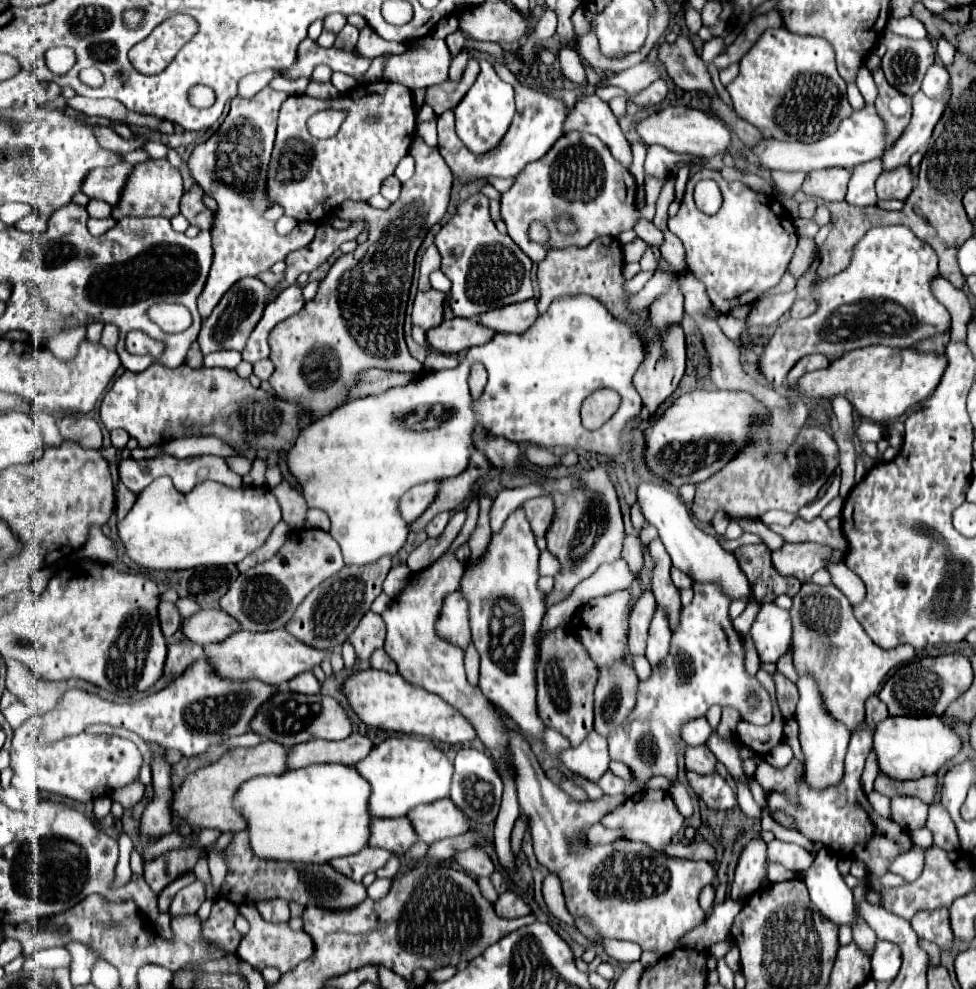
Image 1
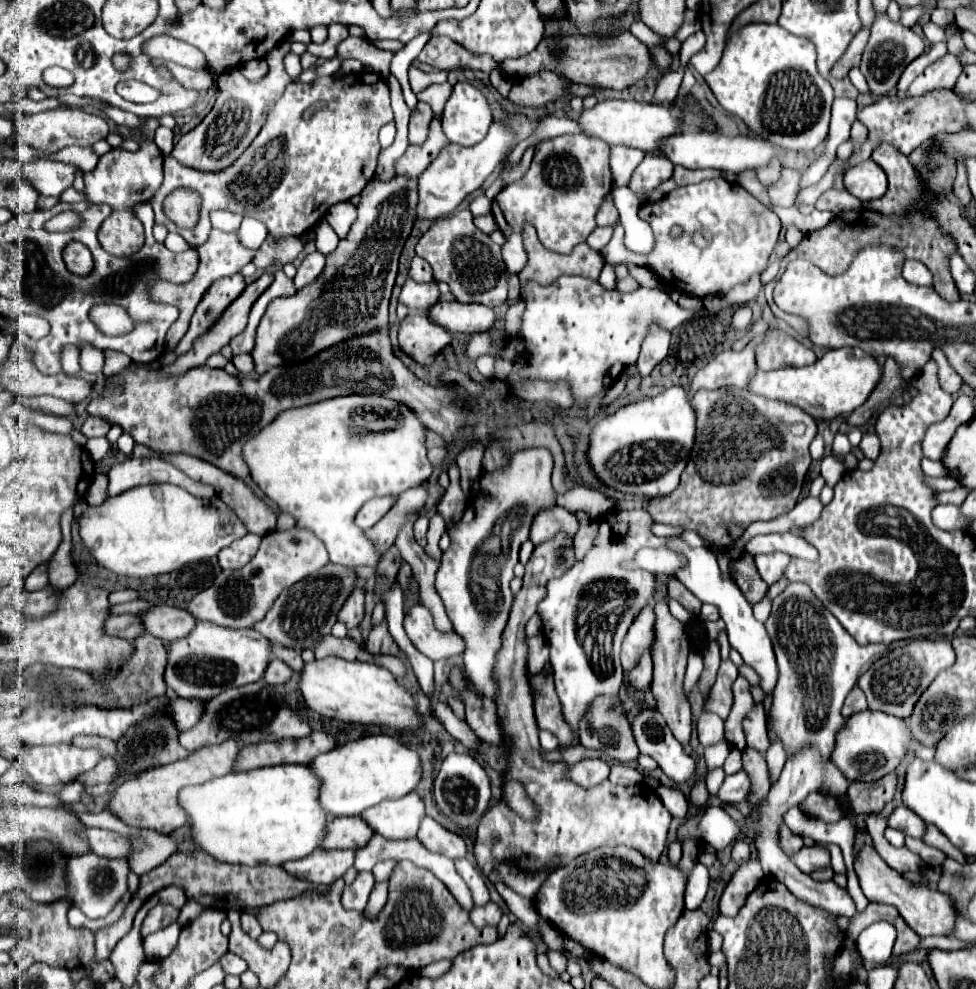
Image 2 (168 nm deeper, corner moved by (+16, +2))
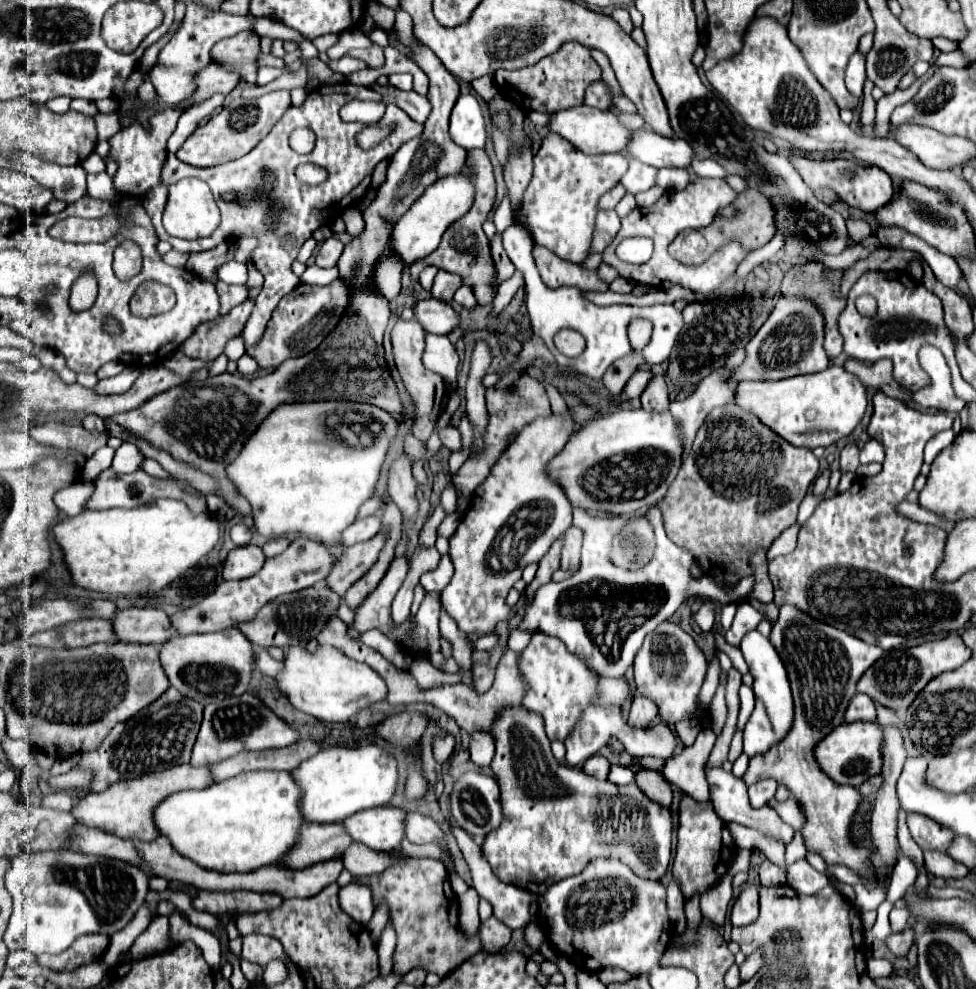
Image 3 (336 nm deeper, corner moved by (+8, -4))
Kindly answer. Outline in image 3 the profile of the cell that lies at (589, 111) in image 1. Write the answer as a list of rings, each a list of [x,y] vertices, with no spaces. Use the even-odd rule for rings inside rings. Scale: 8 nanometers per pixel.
[[[508,192],[504,194],[502,202],[498,204],[498,208],[494,210],[494,216],[492,216],[494,224],[496,224],[496,230],[502,234],[508,226],[514,224],[514,218],[512,218],[512,204],[510,204],[510,196]]]

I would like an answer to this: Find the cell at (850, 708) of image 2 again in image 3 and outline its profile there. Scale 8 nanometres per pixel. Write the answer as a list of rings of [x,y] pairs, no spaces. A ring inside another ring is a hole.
[[[856,694],[856,698],[852,698],[848,710],[846,710],[846,722],[856,722],[856,720],[876,720],[876,706],[872,702],[870,696],[866,694]]]

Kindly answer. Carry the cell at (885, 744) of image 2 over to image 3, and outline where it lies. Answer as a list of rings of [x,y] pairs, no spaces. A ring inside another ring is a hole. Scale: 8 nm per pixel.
[[[852,722],[838,726],[816,746],[816,758],[820,758],[820,764],[824,766],[826,774],[832,774],[832,780],[838,784],[848,784],[854,788],[860,788],[862,782],[868,778],[882,774],[882,762],[884,762],[884,734],[876,722]]]

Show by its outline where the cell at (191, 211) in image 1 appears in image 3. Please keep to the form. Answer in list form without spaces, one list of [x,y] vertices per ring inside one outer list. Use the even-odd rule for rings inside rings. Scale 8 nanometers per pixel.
[[[356,84],[318,86],[316,90],[312,90],[308,94],[304,104],[290,106],[284,112],[284,116],[278,120],[278,124],[270,130],[270,134],[254,150],[250,150],[244,158],[238,158],[228,164],[220,164],[220,166],[212,166],[212,168],[194,168],[190,164],[180,162],[174,154],[168,154],[168,158],[164,162],[164,170],[162,170],[164,182],[156,190],[152,190],[152,194],[148,194],[148,198],[142,202],[144,208],[148,208],[148,214],[156,226],[160,240],[168,240],[172,244],[172,248],[176,248],[180,252],[210,250],[210,248],[218,246],[220,242],[228,240],[230,234],[238,234],[238,236],[256,234],[258,236],[260,246],[254,250],[252,262],[264,274],[264,288],[256,296],[254,312],[252,312],[250,320],[246,322],[246,328],[242,334],[246,348],[252,348],[260,342],[272,310],[278,306],[278,302],[286,294],[290,294],[300,284],[298,276],[294,276],[290,266],[296,260],[300,246],[314,234],[314,230],[318,230],[320,226],[326,224],[324,210],[332,202],[336,202],[336,212],[342,212],[344,208],[352,206],[352,202],[362,200],[372,182],[372,170],[376,168],[376,164],[384,158],[390,158],[404,142],[416,138],[422,132],[422,126],[412,122],[412,118],[408,118],[408,114],[404,114],[404,110],[400,110],[396,104],[386,104],[386,114],[376,124],[376,128],[392,126],[392,134],[386,140],[382,140],[380,144],[376,144],[374,148],[364,150],[356,142],[356,134],[362,130],[362,124],[348,124],[348,122],[342,122],[338,116],[340,108],[354,98],[380,102],[382,94],[378,94],[372,88],[356,86]],[[296,128],[310,128],[316,134],[316,146],[306,156],[294,152],[288,144],[290,132]],[[304,162],[312,162],[312,164],[324,168],[328,172],[328,178],[316,186],[302,182],[300,178],[296,178],[296,168]],[[184,176],[196,176],[196,178],[204,180],[210,186],[214,200],[218,202],[218,208],[222,212],[220,226],[208,238],[200,238],[200,240],[172,238],[166,234],[166,230],[162,226],[162,212],[164,212],[166,198],[168,198],[168,186],[176,184]]]

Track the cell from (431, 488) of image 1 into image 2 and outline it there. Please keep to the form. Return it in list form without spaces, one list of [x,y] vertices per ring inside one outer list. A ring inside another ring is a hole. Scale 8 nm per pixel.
[[[382,496],[382,498],[374,498],[368,504],[364,504],[360,512],[356,514],[356,526],[362,530],[372,528],[392,508],[394,500],[396,500],[394,496]]]

